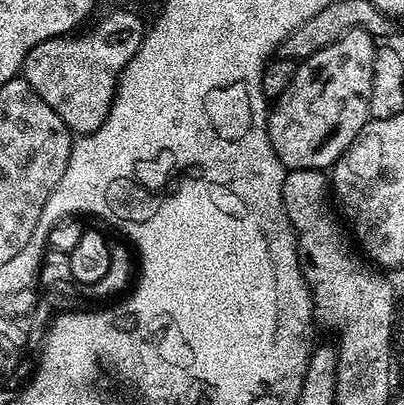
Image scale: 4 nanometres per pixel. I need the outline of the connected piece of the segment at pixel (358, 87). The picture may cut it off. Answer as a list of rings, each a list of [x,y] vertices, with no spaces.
[[[352,29],[347,31],[335,43],[331,43],[327,47],[323,47],[315,55],[304,58],[297,65],[295,75],[291,79],[291,83],[281,92],[280,97],[272,102],[271,108],[268,110],[269,119],[269,138],[271,139],[271,147],[275,151],[275,155],[285,164],[286,170],[290,169],[320,169],[328,170],[337,162],[347,151],[347,147],[355,139],[355,135],[359,135],[359,131],[370,120],[369,116],[369,100],[372,95],[372,65],[375,52],[375,38],[373,34],[363,31],[362,29]]]

